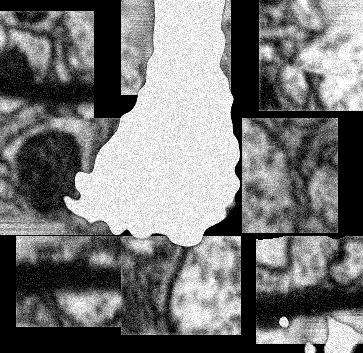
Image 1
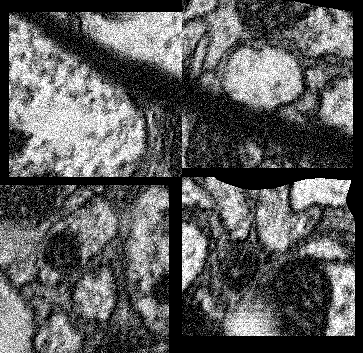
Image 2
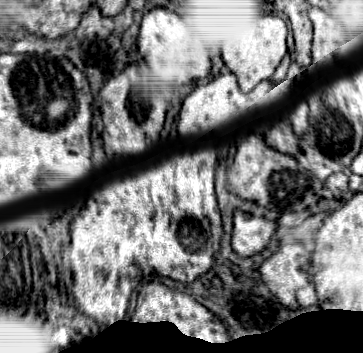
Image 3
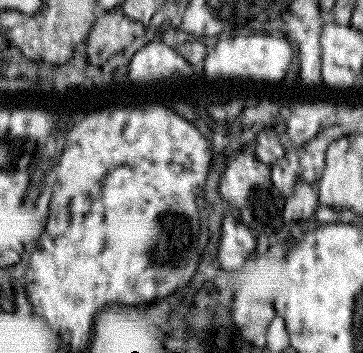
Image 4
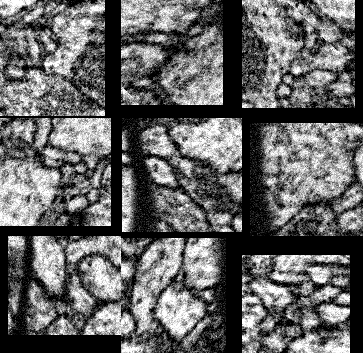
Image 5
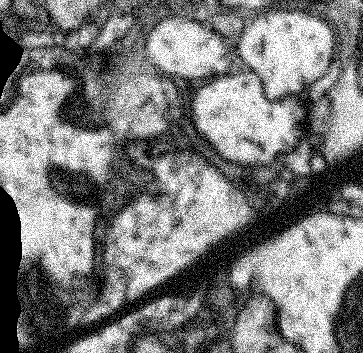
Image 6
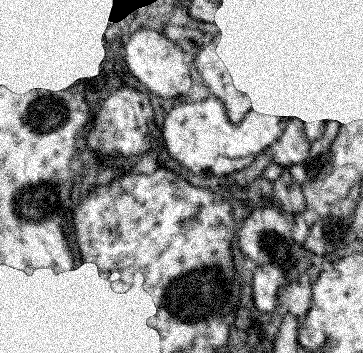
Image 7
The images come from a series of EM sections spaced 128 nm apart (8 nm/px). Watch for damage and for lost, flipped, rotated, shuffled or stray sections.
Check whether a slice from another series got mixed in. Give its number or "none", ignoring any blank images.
5

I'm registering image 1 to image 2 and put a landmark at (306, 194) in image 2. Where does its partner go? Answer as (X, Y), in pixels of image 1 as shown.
(264, 245)

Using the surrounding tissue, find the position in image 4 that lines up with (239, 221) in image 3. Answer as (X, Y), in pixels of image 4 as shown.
(225, 227)

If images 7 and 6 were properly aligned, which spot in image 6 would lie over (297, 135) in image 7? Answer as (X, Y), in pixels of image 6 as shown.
(311, 155)

